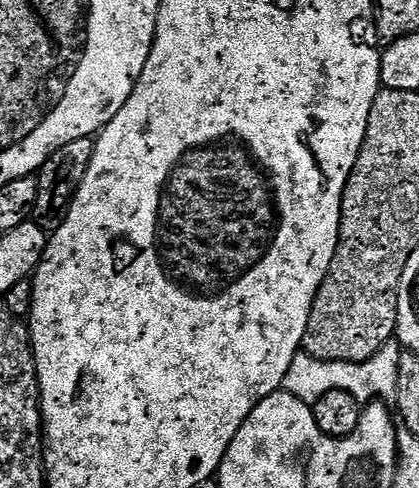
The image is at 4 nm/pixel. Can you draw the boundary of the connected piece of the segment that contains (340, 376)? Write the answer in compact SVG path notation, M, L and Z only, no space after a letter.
M397 341L384 343L380 352L363 362L325 362L305 352L300 352L292 360L292 368L288 368L284 388L301 402L314 403L324 396L324 392L343 390L363 404L381 400L387 404L394 402L396 396L396 379L400 376L400 356L403 347Z

